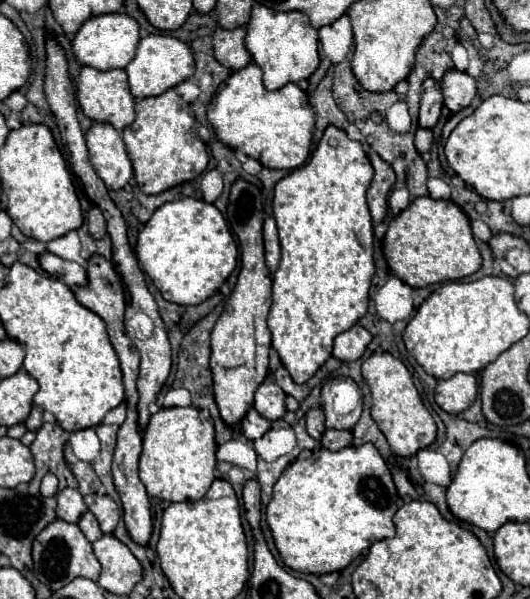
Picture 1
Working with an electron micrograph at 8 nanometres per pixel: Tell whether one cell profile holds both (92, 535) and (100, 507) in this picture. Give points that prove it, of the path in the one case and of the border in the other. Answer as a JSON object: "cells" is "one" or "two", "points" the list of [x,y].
{"cells":"two","points":[[88,510],[91,513],[93,513],[93,515],[95,515],[95,517],[97,518],[101,531],[104,534]]}

